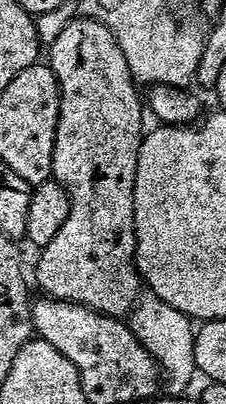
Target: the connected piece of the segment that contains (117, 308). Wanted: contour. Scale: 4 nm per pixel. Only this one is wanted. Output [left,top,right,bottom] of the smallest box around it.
[37,17,143,316]

